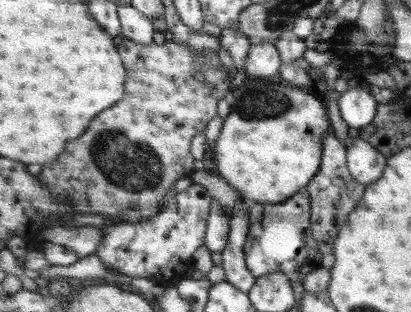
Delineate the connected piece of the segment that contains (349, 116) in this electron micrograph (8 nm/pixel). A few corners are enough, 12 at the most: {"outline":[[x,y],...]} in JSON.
{"outline":[[368,82],[340,93],[338,109],[349,127],[374,120],[378,102]]}

